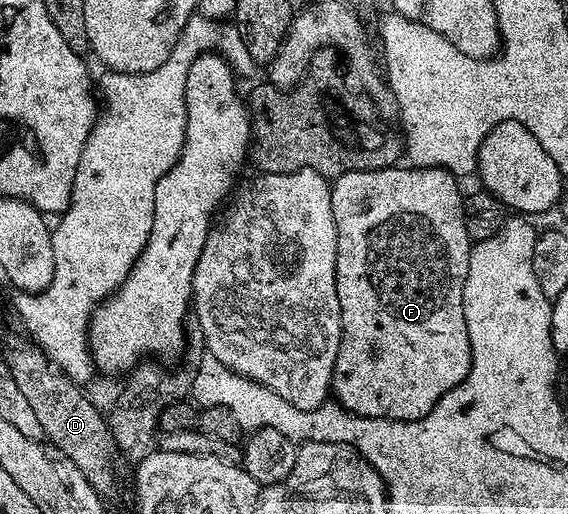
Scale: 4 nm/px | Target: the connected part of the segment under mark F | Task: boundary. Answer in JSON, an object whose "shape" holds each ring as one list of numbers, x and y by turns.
{"shape":[[412,166,380,168,370,172,348,172,336,177,331,184,331,210,335,214,337,231,337,293,341,307,341,341,339,354,333,367,331,396,348,412,371,418,388,420,418,420,455,386,467,378,473,365,471,338,467,334,467,318,463,318,463,286,467,282,469,249,471,241,467,234,464,199,457,200,458,177,442,168,415,168]]}

